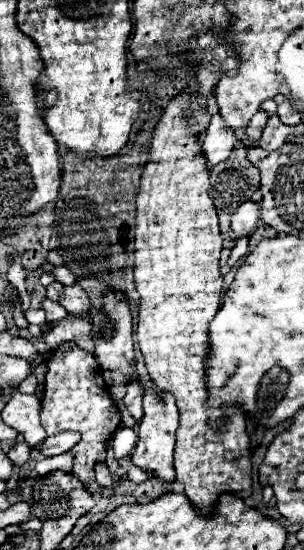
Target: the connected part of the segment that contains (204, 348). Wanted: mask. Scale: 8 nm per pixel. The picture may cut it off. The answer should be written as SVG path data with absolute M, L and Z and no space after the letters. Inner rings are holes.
M182 93L178 95L176 99L170 101L170 105L166 107L160 123L156 125L154 129L154 139L152 139L152 147L150 147L150 157L152 157L152 163L148 163L144 167L144 173L142 173L142 183L140 183L140 193L136 197L136 253L134 253L134 283L136 283L136 289L140 293L140 315L138 315L138 343L140 343L140 351L146 359L146 367L148 367L148 373L150 373L150 379L154 381L156 389L160 393L164 393L164 401L160 401L160 395L156 395L156 389L146 389L146 395L144 395L144 417L138 425L138 443L132 451L132 463L138 465L140 469L144 469L148 475L152 477L158 477L162 481L178 481L184 485L184 493L186 497L192 501L192 505L198 509L198 513L202 517L210 517L212 509L216 507L216 501L220 495L224 493L232 493L232 487L228 485L228 481L234 481L234 483L240 483L240 491L246 491L246 497L252 493L252 463L250 463L250 437L248 437L248 429L246 429L246 417L240 413L240 411L232 411L228 415L228 425L220 431L220 433L214 433L214 429L208 429L208 423L206 423L206 385L204 385L204 363L206 363L206 355L208 355L208 325L210 321L214 319L216 311L220 309L222 305L222 273L220 273L220 251L222 251L222 235L220 235L220 227L218 227L218 215L216 215L216 207L208 195L208 189L210 189L210 181L208 181L208 169L206 169L206 161L204 161L204 155L196 155L196 151L202 147L202 137L192 137L190 135L190 127L188 127L188 119L184 117L184 111L188 109L192 97L188 93Z

